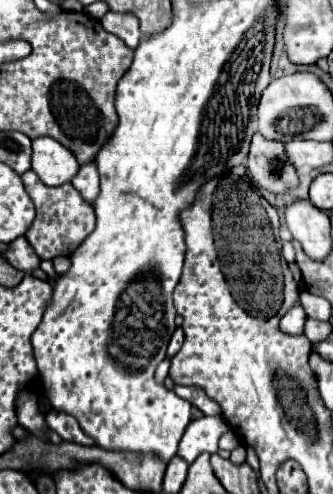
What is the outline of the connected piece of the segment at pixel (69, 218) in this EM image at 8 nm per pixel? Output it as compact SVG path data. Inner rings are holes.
M32 169L22 175L22 181L30 199L36 205L36 219L32 227L26 231L28 243L34 247L40 259L54 259L58 255L70 257L74 249L94 231L92 205L86 203L70 183L64 183L60 187L48 187L38 179L38 175Z

